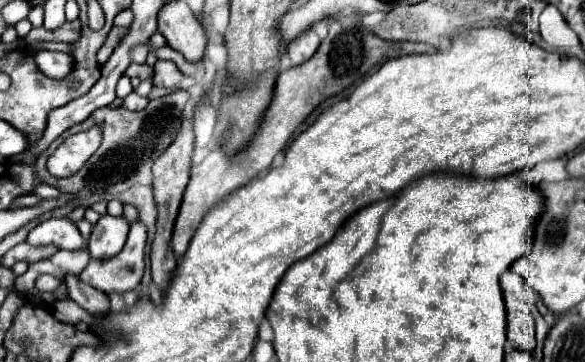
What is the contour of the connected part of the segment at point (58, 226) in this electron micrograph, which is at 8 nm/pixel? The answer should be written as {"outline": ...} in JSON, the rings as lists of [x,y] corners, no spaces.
{"outline":[[[52,217],[36,225],[26,239],[30,245],[53,244],[59,249],[81,249],[86,245],[78,228],[67,218]]]}

